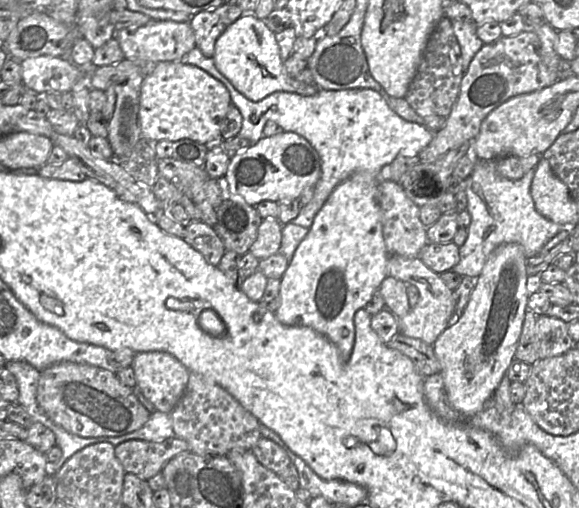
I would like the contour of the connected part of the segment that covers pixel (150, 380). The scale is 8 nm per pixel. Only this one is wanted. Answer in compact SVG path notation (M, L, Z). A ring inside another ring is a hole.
M162 351L137 352L131 367L136 387L157 411L171 413L182 397L190 371L173 355Z

